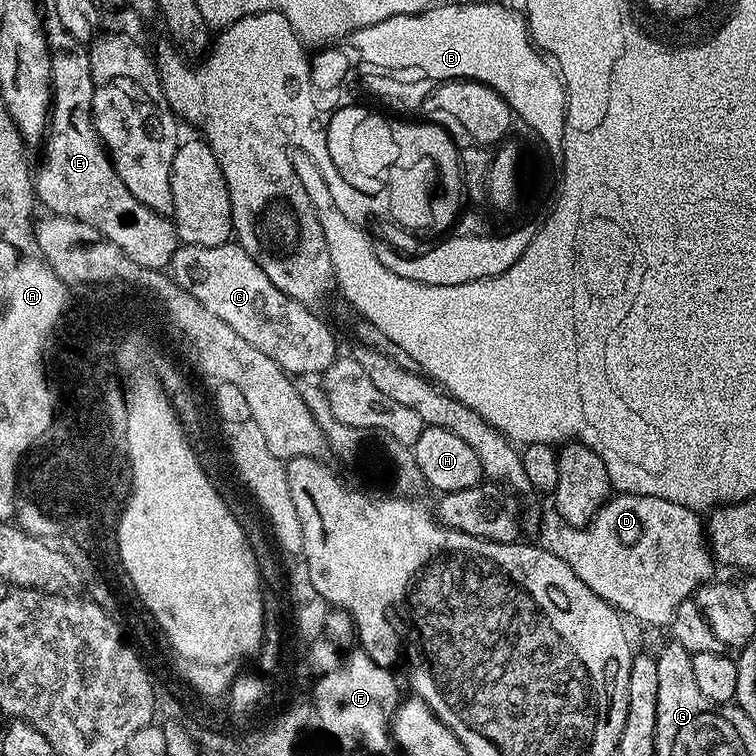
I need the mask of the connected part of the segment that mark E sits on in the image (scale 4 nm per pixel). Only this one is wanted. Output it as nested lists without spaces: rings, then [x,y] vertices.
[[[52,14],[44,20],[44,34],[48,37],[50,49],[50,78],[52,79],[52,110],[48,117],[48,131],[43,141],[44,157],[40,160],[40,169],[34,172],[34,191],[37,201],[48,207],[47,211],[53,216],[69,216],[82,222],[85,229],[94,231],[103,239],[108,240],[128,260],[133,260],[143,268],[167,269],[172,263],[178,247],[175,223],[169,217],[160,216],[154,210],[142,206],[130,190],[118,178],[112,165],[104,143],[96,132],[92,121],[92,103],[94,102],[94,78],[90,74],[90,58],[87,47],[70,34],[66,34],[66,26],[58,22],[56,15]]]

